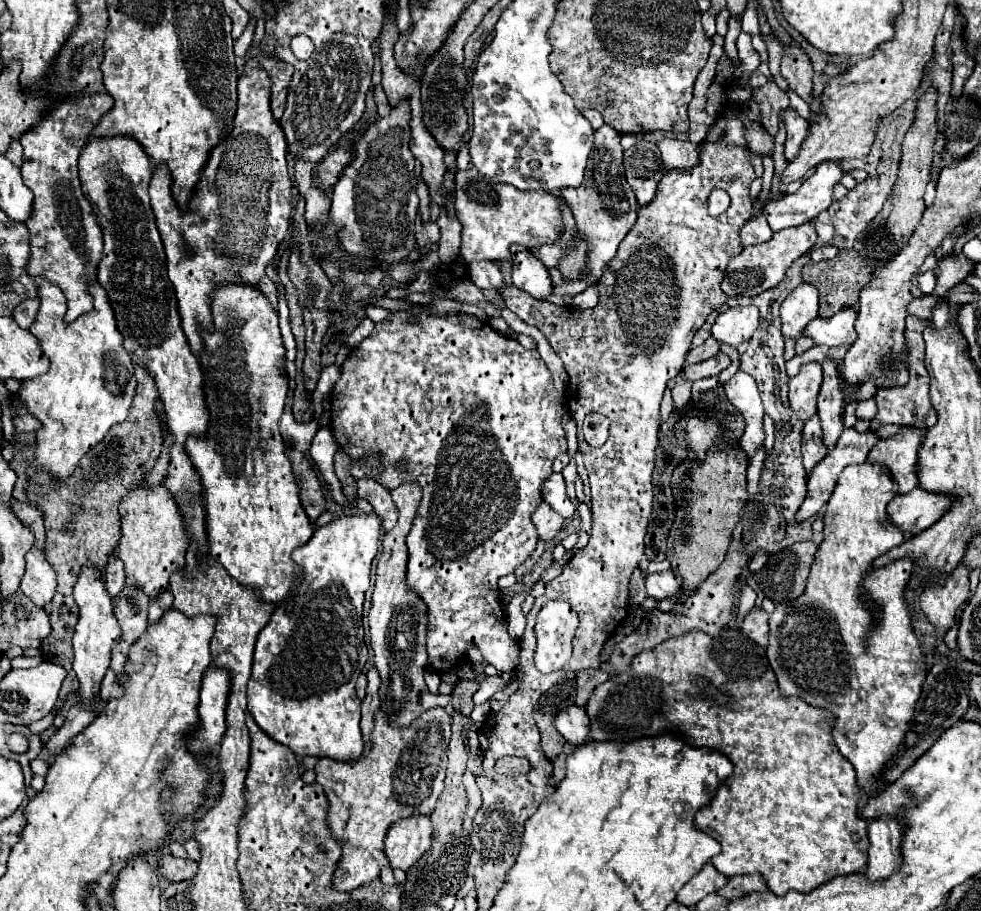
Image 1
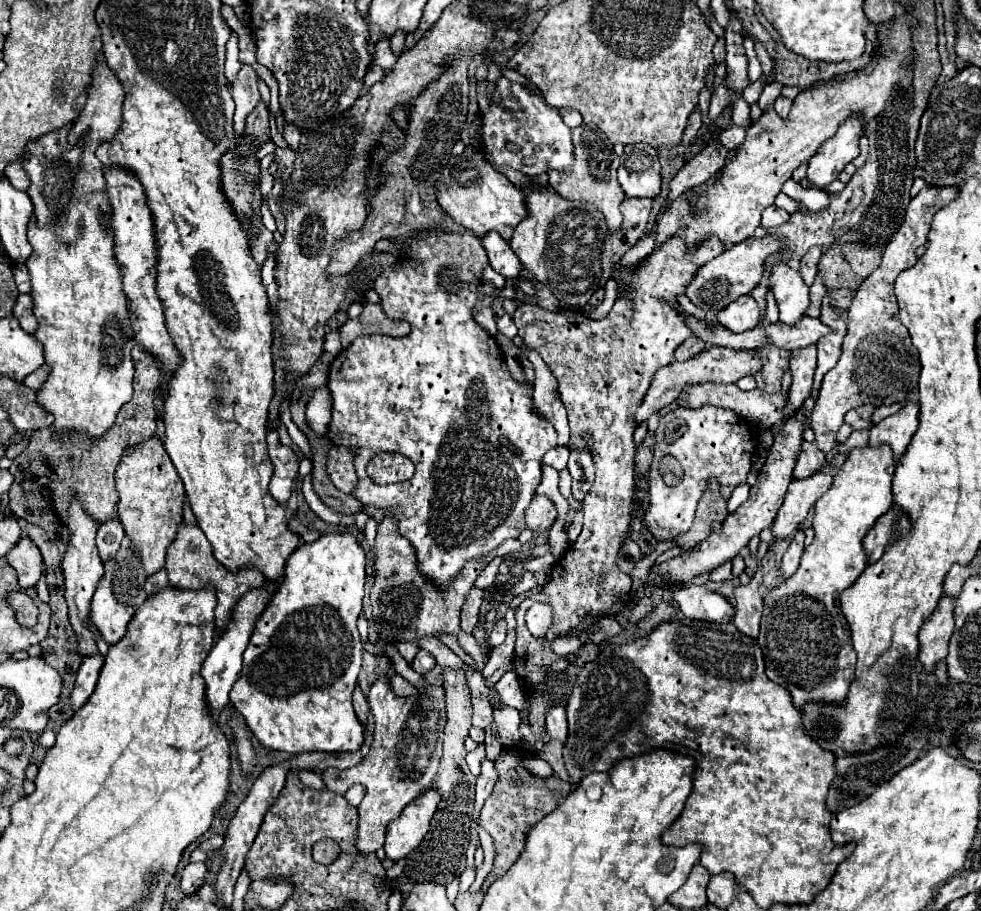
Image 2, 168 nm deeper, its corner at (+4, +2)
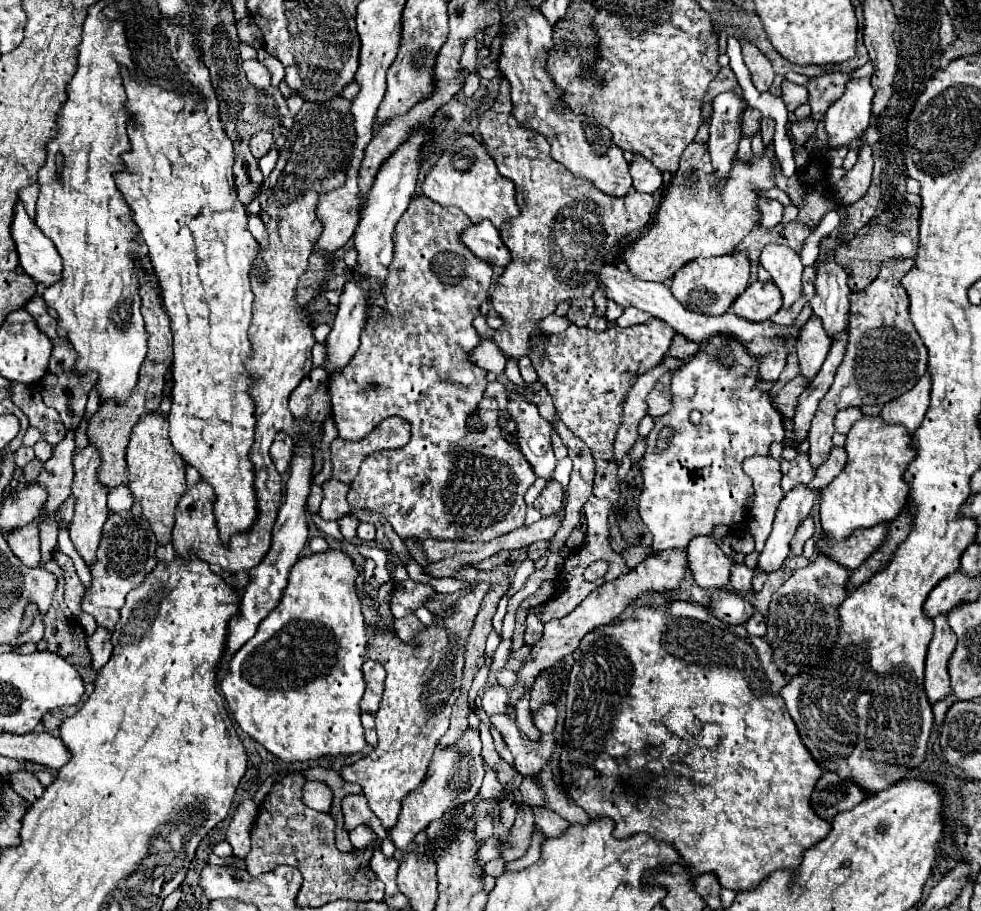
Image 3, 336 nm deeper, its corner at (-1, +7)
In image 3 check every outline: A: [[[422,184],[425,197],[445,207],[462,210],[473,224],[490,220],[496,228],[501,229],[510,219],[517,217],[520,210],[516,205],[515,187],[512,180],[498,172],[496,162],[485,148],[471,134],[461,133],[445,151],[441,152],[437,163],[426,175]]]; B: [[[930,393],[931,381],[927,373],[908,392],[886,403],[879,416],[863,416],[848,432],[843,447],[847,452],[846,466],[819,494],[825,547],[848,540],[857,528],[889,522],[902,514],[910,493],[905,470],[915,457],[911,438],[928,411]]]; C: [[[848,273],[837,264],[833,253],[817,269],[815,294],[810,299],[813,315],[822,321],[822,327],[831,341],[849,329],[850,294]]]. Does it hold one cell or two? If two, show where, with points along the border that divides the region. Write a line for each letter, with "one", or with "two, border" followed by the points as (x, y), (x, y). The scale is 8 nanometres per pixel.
A: one
B: two, border (880, 415), (879, 417), (885, 423), (901, 425), (911, 435)
C: one

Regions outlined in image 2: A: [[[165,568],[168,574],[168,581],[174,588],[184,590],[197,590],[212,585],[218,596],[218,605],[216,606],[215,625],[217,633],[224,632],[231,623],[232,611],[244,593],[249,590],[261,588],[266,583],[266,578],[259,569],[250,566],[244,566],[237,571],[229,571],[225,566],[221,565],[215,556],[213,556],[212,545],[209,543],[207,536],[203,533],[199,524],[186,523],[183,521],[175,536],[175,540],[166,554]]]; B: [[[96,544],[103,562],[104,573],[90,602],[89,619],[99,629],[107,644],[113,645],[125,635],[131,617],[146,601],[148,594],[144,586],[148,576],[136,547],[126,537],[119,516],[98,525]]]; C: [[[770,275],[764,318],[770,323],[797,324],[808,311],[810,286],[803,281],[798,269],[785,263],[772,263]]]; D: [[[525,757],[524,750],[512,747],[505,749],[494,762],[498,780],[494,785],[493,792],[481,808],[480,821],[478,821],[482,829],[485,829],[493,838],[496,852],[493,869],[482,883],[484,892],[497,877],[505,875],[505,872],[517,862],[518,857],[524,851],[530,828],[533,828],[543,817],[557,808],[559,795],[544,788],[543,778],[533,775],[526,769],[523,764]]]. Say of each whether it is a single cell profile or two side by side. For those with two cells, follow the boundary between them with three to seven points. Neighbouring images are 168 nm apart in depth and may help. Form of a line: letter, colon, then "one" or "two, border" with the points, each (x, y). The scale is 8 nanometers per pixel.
A: one
B: two, border (125, 536), (112, 557), (103, 562)
C: two, border (770, 289), (778, 309), (778, 318), (781, 321)
D: one

